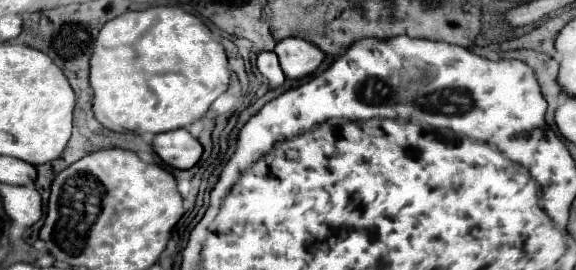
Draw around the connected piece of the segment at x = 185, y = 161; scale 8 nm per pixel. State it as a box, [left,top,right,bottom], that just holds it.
[153,130,201,170]

